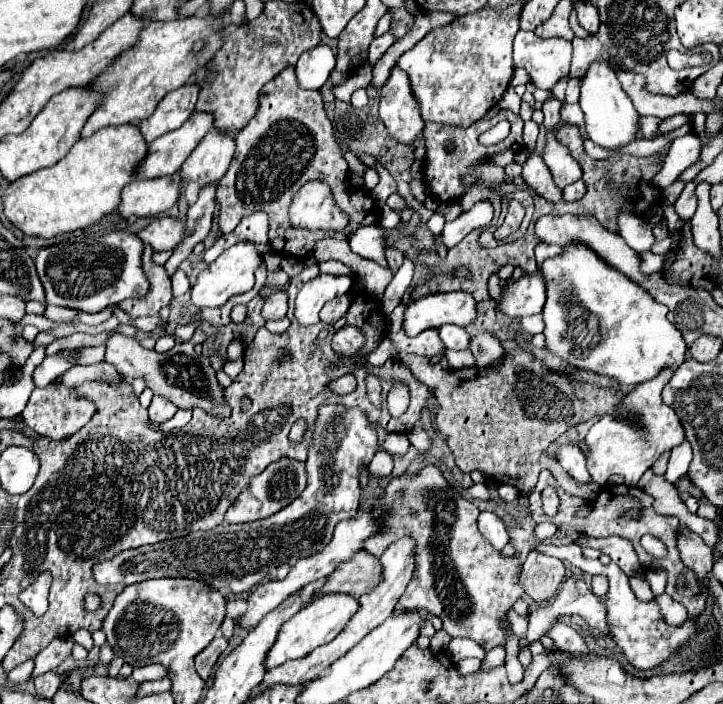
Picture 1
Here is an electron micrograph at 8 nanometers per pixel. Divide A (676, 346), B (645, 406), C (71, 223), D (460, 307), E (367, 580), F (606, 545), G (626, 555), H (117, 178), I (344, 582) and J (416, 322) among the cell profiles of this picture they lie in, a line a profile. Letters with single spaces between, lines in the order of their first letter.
A
B
C H
D J
E I
F G

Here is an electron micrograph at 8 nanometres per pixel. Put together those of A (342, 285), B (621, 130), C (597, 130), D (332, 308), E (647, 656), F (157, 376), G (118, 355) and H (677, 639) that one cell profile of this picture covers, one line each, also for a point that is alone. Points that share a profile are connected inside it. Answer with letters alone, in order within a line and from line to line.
A
B C
D
E H
F G

